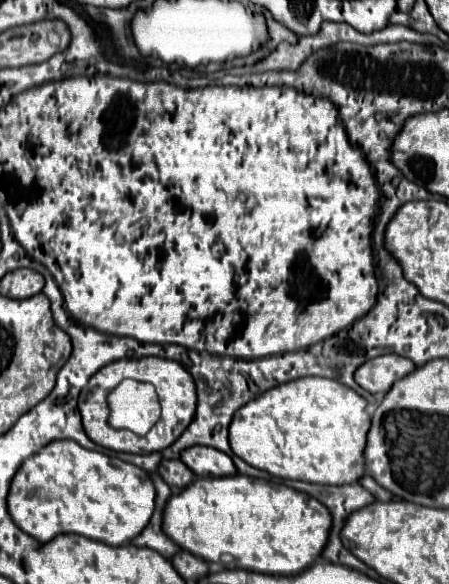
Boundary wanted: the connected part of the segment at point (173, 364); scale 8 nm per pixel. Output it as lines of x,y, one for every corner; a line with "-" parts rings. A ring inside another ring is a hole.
142,357
142,359
120,359
120,361
114,361
106,367
102,367
88,381
88,385
82,389
80,399
78,399
78,407
80,407
80,413
82,413
84,431
94,443
98,443
106,449
112,449
112,451
148,455
148,453
164,451
166,447
170,447
180,437
180,433
192,423
192,419
196,415
196,401
198,401
196,383
194,383
192,375
178,361
170,361
170,359
162,359
162,357
-
124,379
150,383
156,389
156,395
158,395
158,401
160,401
160,407
162,407
162,415
160,415
160,421
144,437
130,433
126,429
118,431
108,423
110,409
106,409
106,397

